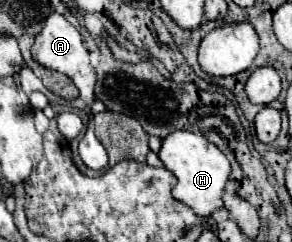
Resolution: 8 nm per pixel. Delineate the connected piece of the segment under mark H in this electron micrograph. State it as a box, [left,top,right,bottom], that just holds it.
[157,131,231,217]

